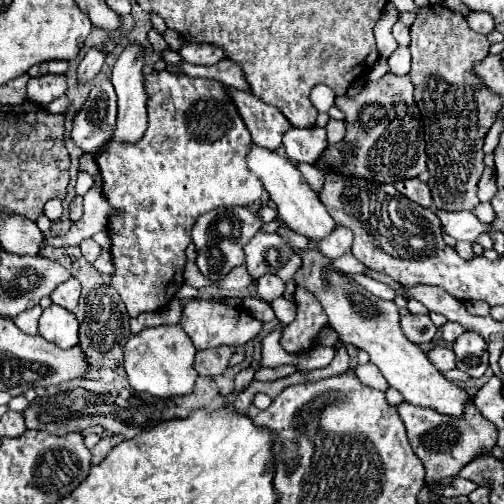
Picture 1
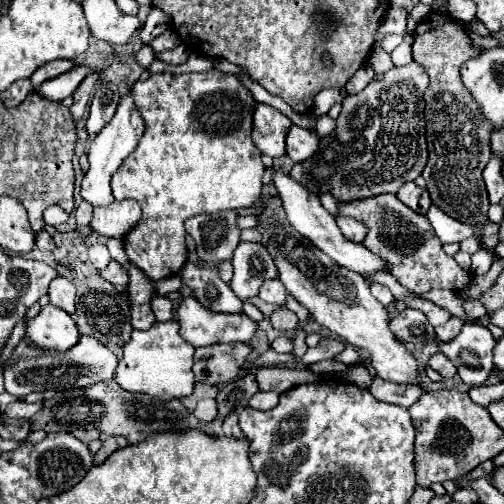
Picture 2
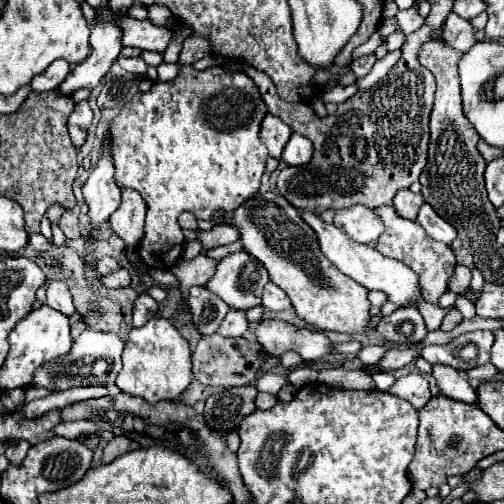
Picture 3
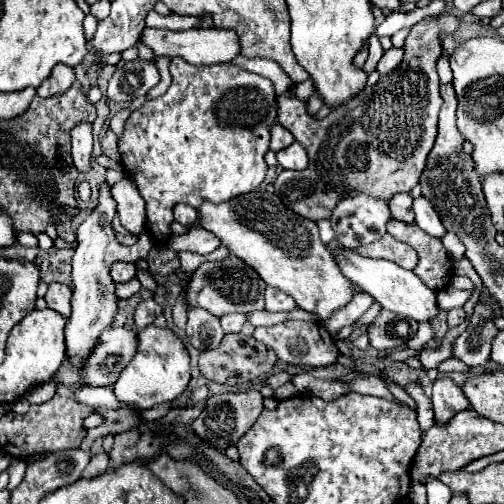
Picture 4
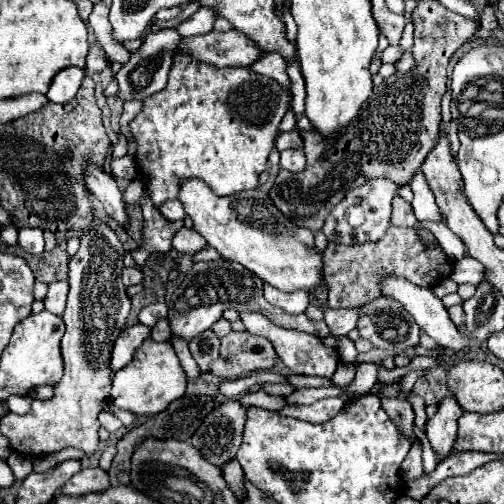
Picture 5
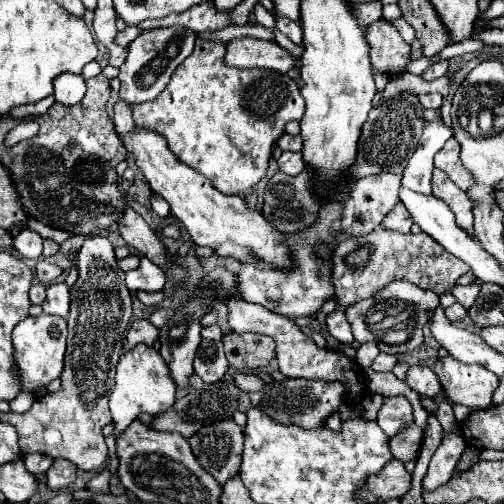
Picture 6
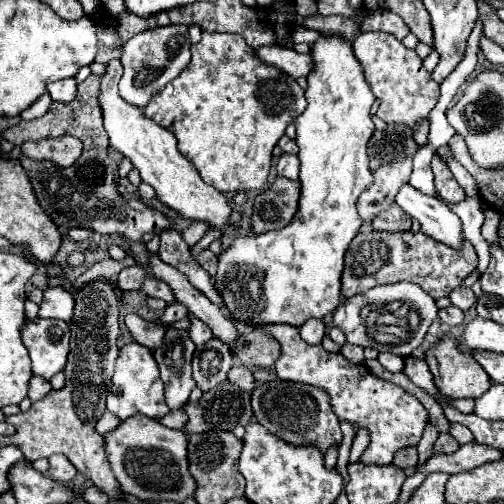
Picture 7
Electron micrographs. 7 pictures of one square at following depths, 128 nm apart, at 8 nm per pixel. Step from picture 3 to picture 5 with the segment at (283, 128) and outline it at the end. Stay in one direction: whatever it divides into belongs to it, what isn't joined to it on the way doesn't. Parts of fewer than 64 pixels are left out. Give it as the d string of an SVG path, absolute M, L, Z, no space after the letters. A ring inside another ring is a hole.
M292 130L292 132L282 132L278 138L276 138L276 148L282 152L282 150L288 150L288 148L304 148L304 140L300 136L298 130Z

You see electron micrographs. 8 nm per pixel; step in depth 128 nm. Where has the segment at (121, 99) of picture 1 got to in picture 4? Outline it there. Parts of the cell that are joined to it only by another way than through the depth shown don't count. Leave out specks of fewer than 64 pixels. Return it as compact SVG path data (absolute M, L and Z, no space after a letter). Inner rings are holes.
M104 184L100 190L100 204L76 230L76 250L72 256L72 314L66 322L66 354L76 370L84 368L92 350L100 342L100 334L112 328L114 316L118 314L120 298L116 296L116 284L110 276L112 264L136 262L152 248L152 238L148 234L142 234L134 246L122 246L112 230L114 214L116 202L112 200L110 186Z

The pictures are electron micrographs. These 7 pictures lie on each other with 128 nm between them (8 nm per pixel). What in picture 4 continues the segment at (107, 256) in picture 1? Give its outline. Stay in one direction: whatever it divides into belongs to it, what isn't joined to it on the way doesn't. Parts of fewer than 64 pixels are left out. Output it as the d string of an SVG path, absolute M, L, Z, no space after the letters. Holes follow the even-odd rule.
M136 278L130 280L130 282L124 282L124 284L116 284L116 294L118 294L118 298L130 298L130 296L134 296L138 290L140 290L140 282L138 282Z

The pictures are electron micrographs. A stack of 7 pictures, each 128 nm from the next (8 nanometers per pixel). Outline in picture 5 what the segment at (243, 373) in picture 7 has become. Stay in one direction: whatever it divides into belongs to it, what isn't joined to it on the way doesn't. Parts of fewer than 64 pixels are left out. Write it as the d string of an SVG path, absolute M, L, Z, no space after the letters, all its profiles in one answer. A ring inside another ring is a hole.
M262 384L262 390L272 396L282 396L282 398L286 398L294 392L294 388L290 384Z

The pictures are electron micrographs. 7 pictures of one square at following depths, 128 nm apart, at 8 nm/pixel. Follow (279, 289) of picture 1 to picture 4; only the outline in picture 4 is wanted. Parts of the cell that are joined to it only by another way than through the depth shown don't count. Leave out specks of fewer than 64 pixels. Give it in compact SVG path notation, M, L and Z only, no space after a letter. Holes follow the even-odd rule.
M268 286L266 288L266 310L270 312L292 312L296 308L296 302L292 296Z

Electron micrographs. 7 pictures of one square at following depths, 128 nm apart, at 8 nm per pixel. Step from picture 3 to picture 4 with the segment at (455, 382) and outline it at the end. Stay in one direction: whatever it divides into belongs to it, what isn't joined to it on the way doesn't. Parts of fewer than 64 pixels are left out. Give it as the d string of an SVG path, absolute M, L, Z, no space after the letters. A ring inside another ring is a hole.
M438 378L434 382L432 404L434 404L434 422L436 424L448 424L448 420L452 420L452 416L456 416L458 412L462 412L464 408L470 406L462 388L456 386L450 378Z

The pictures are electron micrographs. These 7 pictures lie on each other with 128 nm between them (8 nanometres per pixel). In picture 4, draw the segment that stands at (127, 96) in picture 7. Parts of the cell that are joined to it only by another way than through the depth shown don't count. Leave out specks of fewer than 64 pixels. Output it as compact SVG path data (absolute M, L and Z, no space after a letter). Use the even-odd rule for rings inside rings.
M136 58L132 62L126 62L122 68L114 72L114 76L108 82L106 98L110 102L126 102L140 96L146 96L150 88L154 88L160 82L160 74L154 60L142 60Z

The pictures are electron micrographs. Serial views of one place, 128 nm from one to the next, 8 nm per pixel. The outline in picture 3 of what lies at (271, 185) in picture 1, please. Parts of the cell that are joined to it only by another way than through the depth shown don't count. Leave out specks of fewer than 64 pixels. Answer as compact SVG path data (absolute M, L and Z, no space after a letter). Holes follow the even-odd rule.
M300 212L302 220L306 224L310 224L316 234L318 234L318 242L320 242L320 250L322 254L346 276L350 276L352 280L356 280L358 284L362 284L368 290L380 290L388 296L388 302L394 302L400 308L408 308L408 306L416 306L418 300L422 300L420 294L420 282L418 276L400 260L394 258L386 258L382 256L374 246L366 246L366 244L356 244L354 240L348 240L348 236L344 236L344 232L340 232L334 224L324 224L320 216L312 214L312 212Z

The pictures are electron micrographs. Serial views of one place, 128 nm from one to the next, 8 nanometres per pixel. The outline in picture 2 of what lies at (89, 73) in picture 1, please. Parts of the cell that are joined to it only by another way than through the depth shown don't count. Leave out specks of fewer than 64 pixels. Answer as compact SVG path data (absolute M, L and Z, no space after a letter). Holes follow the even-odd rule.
M92 74L88 76L88 80L84 80L84 84L80 84L80 88L76 88L76 92L72 94L74 96L74 104L70 106L70 112L74 116L74 122L82 120L84 112L88 110L88 98L90 98L90 90L94 86L94 82L98 80L98 74Z

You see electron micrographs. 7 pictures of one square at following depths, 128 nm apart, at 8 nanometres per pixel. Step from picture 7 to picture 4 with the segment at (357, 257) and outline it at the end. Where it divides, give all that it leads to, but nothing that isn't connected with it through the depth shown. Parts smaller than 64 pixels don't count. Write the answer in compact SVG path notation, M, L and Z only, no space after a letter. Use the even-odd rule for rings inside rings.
M390 234L382 236L378 242L372 242L372 244L366 244L366 246L358 246L352 252L358 254L358 256L364 256L364 258L390 260L390 262L406 268L406 270L414 270L416 264L418 264L416 250L412 246L396 240Z

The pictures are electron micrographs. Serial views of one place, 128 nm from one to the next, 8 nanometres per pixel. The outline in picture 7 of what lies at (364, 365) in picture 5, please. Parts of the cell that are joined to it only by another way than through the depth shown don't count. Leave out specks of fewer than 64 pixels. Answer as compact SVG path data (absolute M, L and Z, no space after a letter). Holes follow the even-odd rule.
M378 354L378 362L388 370L388 372L402 372L404 370L404 358L396 354Z

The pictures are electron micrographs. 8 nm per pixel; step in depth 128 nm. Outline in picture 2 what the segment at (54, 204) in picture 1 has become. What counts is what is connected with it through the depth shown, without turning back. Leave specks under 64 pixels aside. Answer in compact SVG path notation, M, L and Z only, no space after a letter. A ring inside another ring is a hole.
M50 206L50 208L44 210L44 222L50 224L50 226L58 226L58 224L62 224L66 220L68 220L68 214L58 206Z

